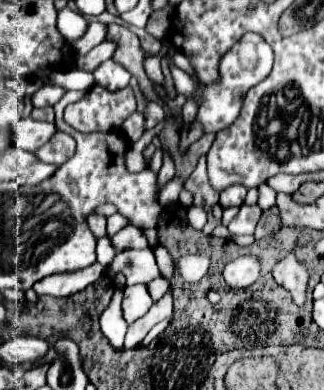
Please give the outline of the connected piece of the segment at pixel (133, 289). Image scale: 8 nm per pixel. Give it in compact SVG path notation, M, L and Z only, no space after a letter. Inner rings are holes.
M129 286L123 292L123 302L121 302L121 310L123 310L123 318L127 324L139 320L141 316L145 316L151 308L151 296L147 294L147 286Z

